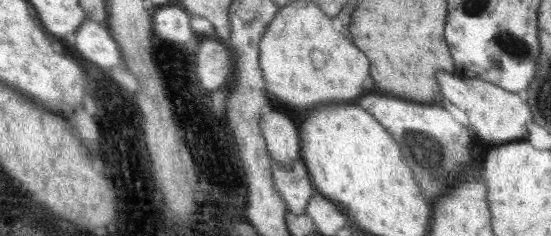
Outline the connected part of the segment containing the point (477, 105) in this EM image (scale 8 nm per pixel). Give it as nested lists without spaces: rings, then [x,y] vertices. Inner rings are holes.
[[[440,71],[436,73],[441,86],[443,99],[465,111],[471,120],[471,127],[479,136],[478,140],[486,141],[518,141],[526,139],[528,125],[533,121],[533,111],[529,103],[522,101],[516,93],[502,89],[498,85],[477,77],[466,77],[458,71],[452,73]],[[496,117],[496,121],[494,121]]]

